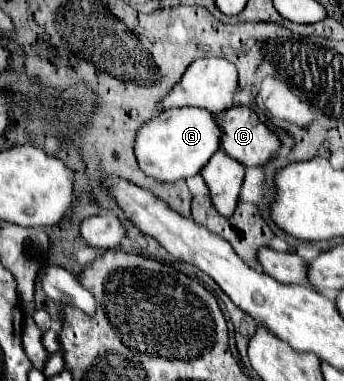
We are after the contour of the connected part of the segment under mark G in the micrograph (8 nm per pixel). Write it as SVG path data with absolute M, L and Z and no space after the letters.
M182 107L182 109L170 109L162 111L150 121L146 121L138 131L134 139L134 155L140 165L140 169L164 183L188 179L196 173L200 173L202 165L218 151L218 125L214 125L214 117L210 111L194 109L194 107Z

